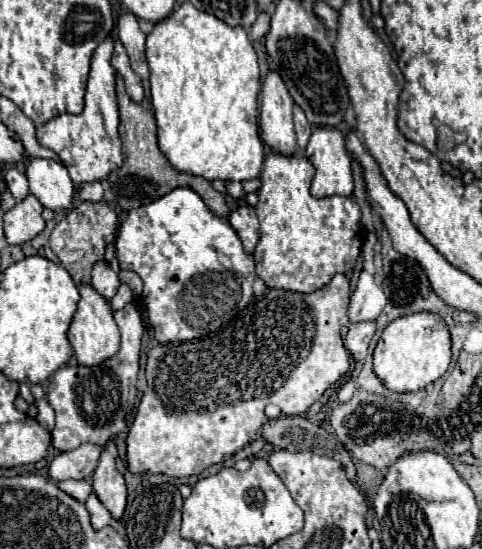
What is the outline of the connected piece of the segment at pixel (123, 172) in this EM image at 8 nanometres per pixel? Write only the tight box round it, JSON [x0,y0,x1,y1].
[107,75,227,217]

